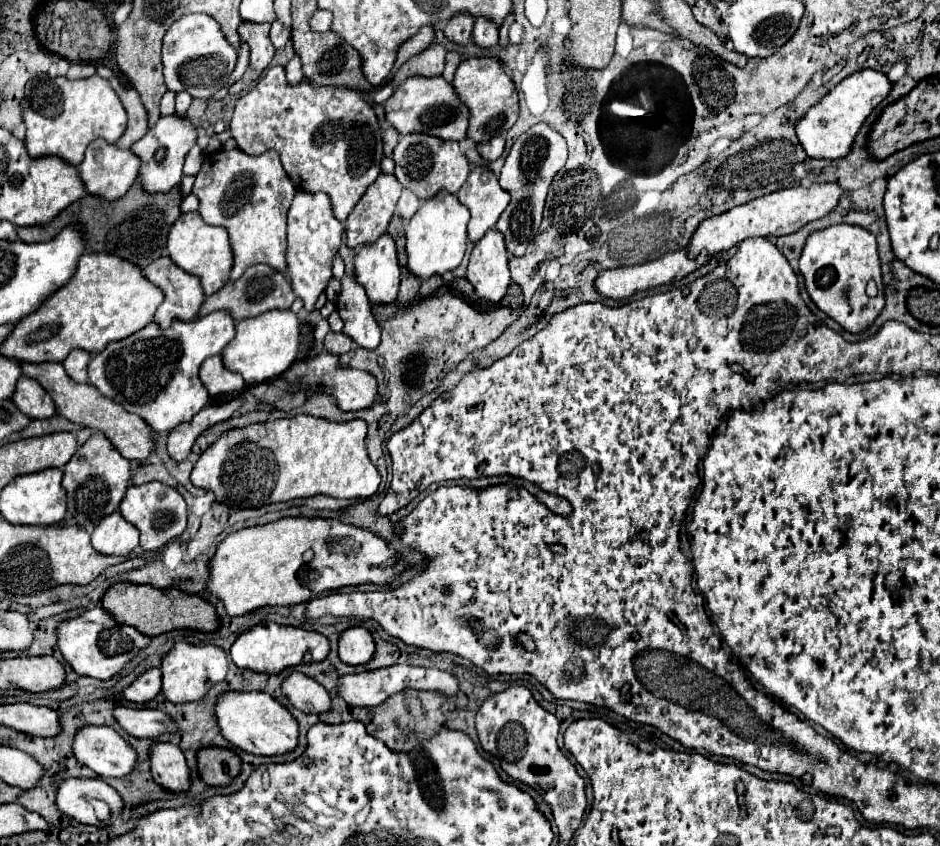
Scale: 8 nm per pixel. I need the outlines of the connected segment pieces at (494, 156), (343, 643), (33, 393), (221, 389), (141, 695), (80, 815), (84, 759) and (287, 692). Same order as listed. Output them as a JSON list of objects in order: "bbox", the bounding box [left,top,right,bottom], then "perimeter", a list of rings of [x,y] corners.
[{"bbox":[476,136,504,162],"perimeter":[[[494,136],[494,138],[488,140],[488,142],[480,142],[480,144],[476,146],[476,150],[478,150],[478,154],[480,154],[484,160],[494,162],[494,160],[498,160],[498,158],[502,156],[502,152],[504,152],[504,138],[502,138],[502,136]]]},{"bbox":[338,628,374,664],"perimeter":[[[348,628],[338,638],[338,656],[346,664],[366,664],[374,656],[374,640],[366,628]]]},{"bbox":[10,376,56,418],"perimeter":[[[28,376],[18,378],[18,384],[10,400],[16,404],[20,412],[26,412],[28,418],[46,418],[56,414],[56,408],[50,396],[42,390],[42,386],[36,380]]]},{"bbox":[200,356,246,396],"perimeter":[[[210,356],[202,368],[200,368],[200,376],[204,386],[208,388],[210,396],[216,394],[230,394],[230,392],[242,392],[246,382],[238,372],[232,372],[224,366],[222,356]]]},{"bbox":[122,668,162,704],"perimeter":[[[148,668],[146,672],[142,672],[130,686],[126,686],[122,690],[122,696],[130,702],[142,704],[148,702],[152,698],[156,698],[160,694],[162,688],[162,674],[158,668]]]},{"bbox":[56,778,122,826],"perimeter":[[[66,778],[66,780],[62,780],[56,790],[56,808],[62,814],[74,818],[76,822],[102,826],[102,822],[94,814],[94,808],[84,800],[84,796],[106,802],[110,806],[112,818],[120,816],[122,798],[118,796],[118,792],[112,786],[108,786],[106,782],[102,782],[98,778]]]},{"bbox":[72,726,136,776],"perimeter":[[[82,726],[72,738],[74,758],[98,776],[126,776],[136,762],[136,752],[110,726]]]},{"bbox":[282,672,330,712],"perimeter":[[[292,672],[282,682],[282,694],[290,704],[302,712],[326,712],[330,708],[330,694],[312,678],[300,672]]]}]

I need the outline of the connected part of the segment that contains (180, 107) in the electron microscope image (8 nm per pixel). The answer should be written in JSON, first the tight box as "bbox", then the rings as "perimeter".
{"bbox":[176,92,192,116],"perimeter":[[[188,92],[176,94],[176,114],[178,116],[186,116],[186,110],[190,106],[190,102],[192,102],[192,96]]]}

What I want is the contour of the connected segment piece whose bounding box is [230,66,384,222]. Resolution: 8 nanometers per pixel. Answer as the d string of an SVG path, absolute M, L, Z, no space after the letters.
M282 66L270 68L248 94L238 98L230 132L246 154L276 150L294 186L308 192L326 192L340 222L348 218L366 188L378 178L384 156L378 118L358 90L318 86L310 80L288 84Z

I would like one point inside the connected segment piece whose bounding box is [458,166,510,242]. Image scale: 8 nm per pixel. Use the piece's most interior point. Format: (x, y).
(481, 194)

